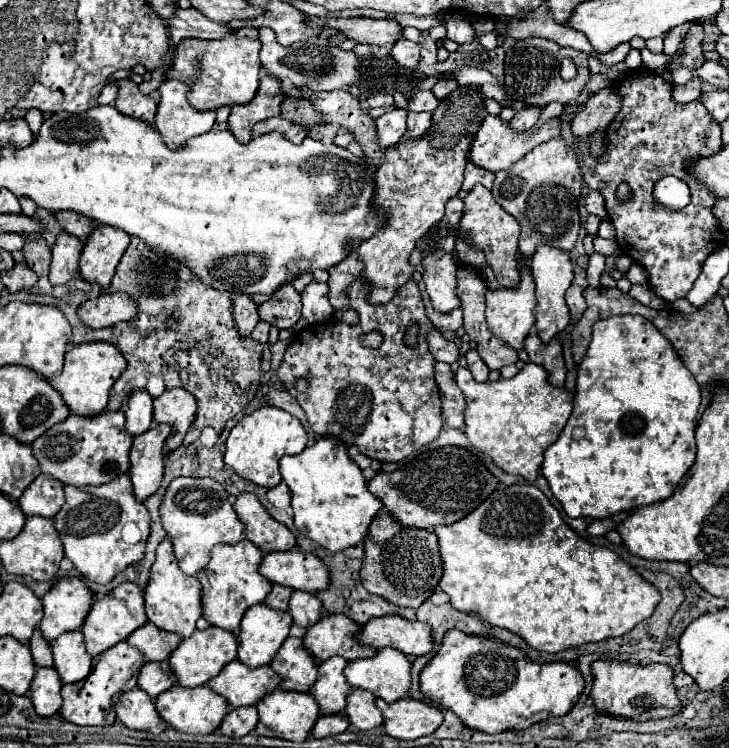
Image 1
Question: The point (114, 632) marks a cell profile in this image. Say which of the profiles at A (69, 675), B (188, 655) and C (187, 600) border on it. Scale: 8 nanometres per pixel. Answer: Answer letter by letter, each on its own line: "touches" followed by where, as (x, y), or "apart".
A: touches (84, 644)
B: apart
C: touches (144, 607)

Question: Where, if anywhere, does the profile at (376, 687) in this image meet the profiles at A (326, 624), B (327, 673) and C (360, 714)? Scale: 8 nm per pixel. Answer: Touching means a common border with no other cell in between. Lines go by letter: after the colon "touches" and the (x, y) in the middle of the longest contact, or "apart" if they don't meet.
A: touches (363, 657)
B: touches (346, 677)
C: touches (366, 690)

